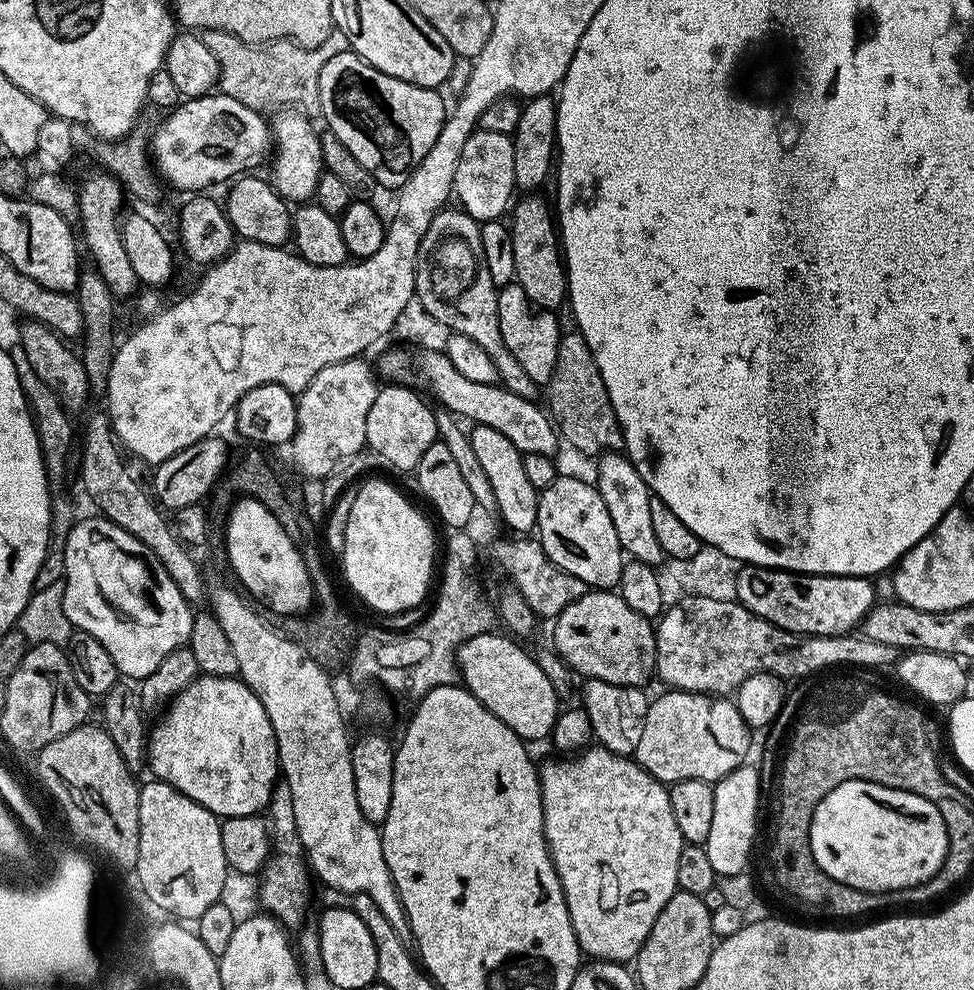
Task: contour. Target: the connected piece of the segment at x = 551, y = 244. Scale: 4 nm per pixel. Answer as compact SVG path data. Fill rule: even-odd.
M528 194L517 199L511 209L510 227L512 230L512 241L514 242L514 270L516 271L515 283L526 290L529 298L538 305L539 308L549 310L559 309L560 303L568 300L568 277L566 275L566 265L562 259L562 248L558 243L558 224L554 219L553 209L544 200L539 200L539 195Z

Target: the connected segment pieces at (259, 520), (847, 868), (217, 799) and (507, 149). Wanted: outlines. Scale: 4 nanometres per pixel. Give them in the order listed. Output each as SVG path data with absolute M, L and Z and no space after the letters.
M255 498L240 499L228 509L227 520L224 523L227 567L240 579L239 587L253 601L265 600L277 612L277 617L307 613L313 607L314 593L306 556L304 558L302 554L304 552L297 547L295 540L286 534L278 518L267 506Z
M851 780L834 786L834 790L830 790L830 794L826 794L826 798L822 798L822 802L818 802L816 824L812 824L812 848L816 848L816 860L820 860L820 869L830 878L834 878L854 890L859 892L900 892L904 888L913 888L926 882L943 866L948 849L948 835L946 834L946 822L942 822L939 803L922 798L918 794L894 790L874 782Z
M203 674L191 680L180 693L163 709L160 721L156 725L151 725L150 735L148 737L148 758L147 767L152 767L151 775L158 780L165 780L170 786L174 786L186 798L206 806L206 810L213 812L218 818L227 818L230 816L254 816L263 813L267 809L268 803L272 800L272 789L278 783L278 777L281 775L280 759L278 758L278 746L274 738L274 730L270 726L270 718L266 718L266 710L262 710L262 702L247 684L236 676L205 676Z
M483 130L473 132L466 146L462 146L462 158L458 158L458 170L454 174L454 196L460 199L459 207L475 220L498 220L509 211L514 200L512 192L516 191L511 136Z

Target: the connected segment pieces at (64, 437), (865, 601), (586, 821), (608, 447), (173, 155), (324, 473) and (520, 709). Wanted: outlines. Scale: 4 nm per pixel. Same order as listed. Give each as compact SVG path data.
M18 346L11 349L12 361L14 362L14 370L18 370L18 382L24 391L24 397L28 399L28 411L32 413L32 419L36 425L36 436L40 439L40 453L44 455L44 469L48 475L48 493L52 499L52 539L48 541L48 553L42 562L42 566L38 570L38 578L36 579L36 588L42 588L53 585L54 582L64 579L64 547L66 546L66 538L70 534L72 525L77 519L78 513L72 509L72 496L68 493L68 463L73 463L74 452L72 456L72 424L68 421L69 413L61 404L55 390L38 376L34 366L30 366L30 362L26 359L26 350L22 350Z
M757 564L741 567L736 574L736 600L758 618L786 631L803 636L828 636L851 633L863 625L868 611L877 603L876 588L863 576L815 576L813 572L786 572L783 568L763 568Z
M589 746L575 758L556 758L539 765L540 789L542 790L542 808L544 810L544 833L552 861L556 867L558 878L562 882L562 890L566 898L566 906L570 914L570 922L574 926L576 941L580 943L581 953L597 960L614 960L617 962L632 962L640 952L640 947L646 942L658 914L670 902L670 898L677 892L678 882L678 854L684 849L684 839L678 830L678 822L674 822L674 810L670 810L668 788L654 779L652 775L636 763L635 759L619 756L603 746Z
M578 330L571 331L565 331L561 335L558 342L558 358L554 362L554 374L546 386L546 408L550 419L563 443L565 440L570 447L577 448L584 456L596 458L605 452L620 452L624 447L624 435L614 414L606 382L602 382L598 362L594 362L594 354L590 354L586 338L582 338Z
M223 94L185 99L165 115L157 132L152 134L151 161L155 171L165 185L173 184L184 194L196 194L211 189L208 188L211 184L251 173L273 152L269 121L250 106L242 106L242 102Z
M357 358L326 366L326 370L318 370L310 386L299 393L298 422L290 449L301 477L326 481L366 448L366 414L370 414L370 405L378 391L377 373L366 361Z
M493 630L464 641L456 649L454 664L458 669L458 676L460 672L464 679L461 680L463 687L467 688L470 694L474 694L474 698L478 698L478 702L482 702L482 706L486 706L486 710L494 714L494 718L506 722L506 726L510 726L510 730L514 730L514 734L518 734L525 742L547 741L551 737L554 722L562 711L562 703L560 704L556 697L556 688L552 685L551 678L544 673L543 666L524 647L523 643L517 642L513 637Z

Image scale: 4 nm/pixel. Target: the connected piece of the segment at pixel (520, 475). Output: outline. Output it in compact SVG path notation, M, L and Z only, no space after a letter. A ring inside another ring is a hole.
M475 425L468 432L468 437L470 446L474 446L474 455L478 457L478 462L482 465L491 488L494 489L494 502L498 516L504 519L506 527L516 531L513 533L531 533L536 526L540 497L538 489L530 486L530 481L526 478L526 470L522 467L524 453L517 450L514 442L510 442L510 438L498 434L498 430L493 430L491 426Z

